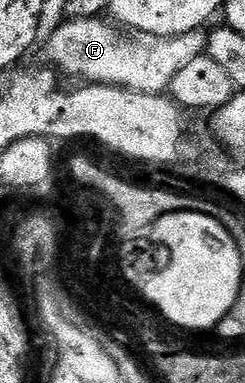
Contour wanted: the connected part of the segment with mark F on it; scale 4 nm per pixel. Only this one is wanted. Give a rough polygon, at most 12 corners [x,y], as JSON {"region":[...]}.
{"region":[[67,19],[48,62],[83,83],[163,95],[207,52],[203,29],[124,35]]}

